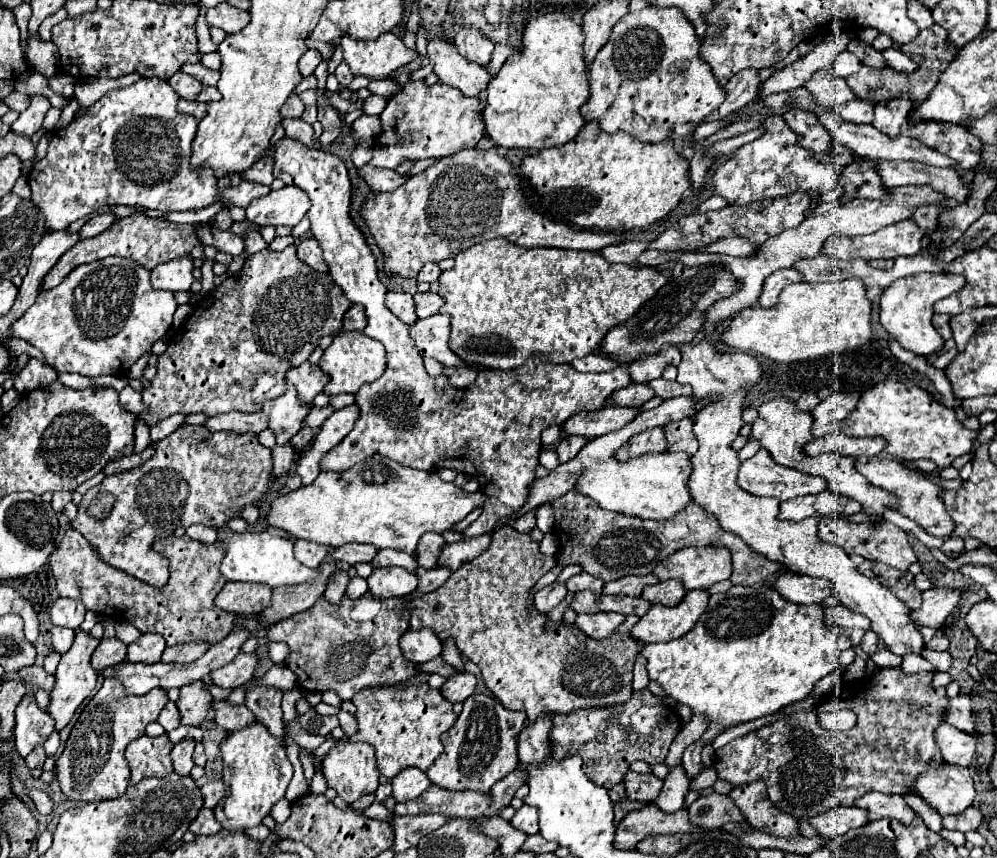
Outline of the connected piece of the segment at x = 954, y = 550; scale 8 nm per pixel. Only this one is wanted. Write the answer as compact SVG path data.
M871 457L867 461L855 461L855 467L857 471L875 487L881 487L885 491L889 491L891 495L897 497L897 501L891 505L891 509L899 511L901 515L913 519L917 525L921 525L929 535L935 535L935 537L941 537L945 539L945 543L941 545L941 553L947 555L949 559L953 559L953 555L961 555L965 551L963 547L963 541L961 539L951 539L951 529L953 529L953 523L951 523L951 517L947 515L945 511L945 503L939 499L939 485L931 483L929 479L925 479L923 475L907 469L901 461L895 461L895 459L885 459L885 457Z

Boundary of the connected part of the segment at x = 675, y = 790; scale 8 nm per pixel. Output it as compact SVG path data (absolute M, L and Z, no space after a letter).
M683 767L670 768L669 774L663 779L663 789L653 803L665 813L675 813L683 807L687 791L689 791L689 779Z

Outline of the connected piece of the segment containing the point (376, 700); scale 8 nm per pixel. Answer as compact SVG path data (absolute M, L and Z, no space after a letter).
M417 681L409 687L367 687L359 691L351 703L357 707L355 719L359 723L359 733L353 735L351 741L365 741L373 745L377 769L387 779L393 779L407 767L427 771L433 759L437 759L443 751L443 743L439 739L441 733L449 731L457 721L457 715L451 709L453 705L447 703L437 689L431 689L423 681Z

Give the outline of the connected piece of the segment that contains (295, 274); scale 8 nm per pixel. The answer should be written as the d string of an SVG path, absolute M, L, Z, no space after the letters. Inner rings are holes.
M295 243L285 247L281 253L263 249L251 255L243 269L221 283L213 295L203 299L193 309L185 325L173 335L167 351L159 355L157 375L151 379L149 389L141 391L145 411L137 417L147 427L153 427L161 419L175 413L219 415L229 411L259 411L265 401L287 391L287 369L305 363L311 351L319 345L321 337L341 331L343 315L349 305L349 299L333 283L329 273L319 273L297 257Z

